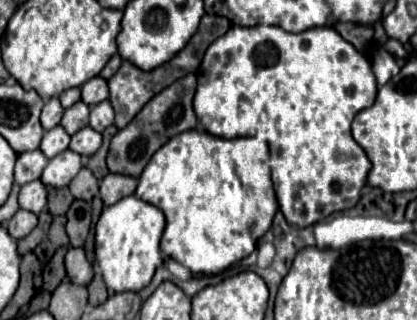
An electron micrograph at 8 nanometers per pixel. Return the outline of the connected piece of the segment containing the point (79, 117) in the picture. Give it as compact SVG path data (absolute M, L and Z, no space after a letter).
M77 101L73 107L69 107L65 113L63 113L63 119L61 119L61 127L73 135L77 133L79 129L87 127L89 123L89 107L83 103L83 101Z

